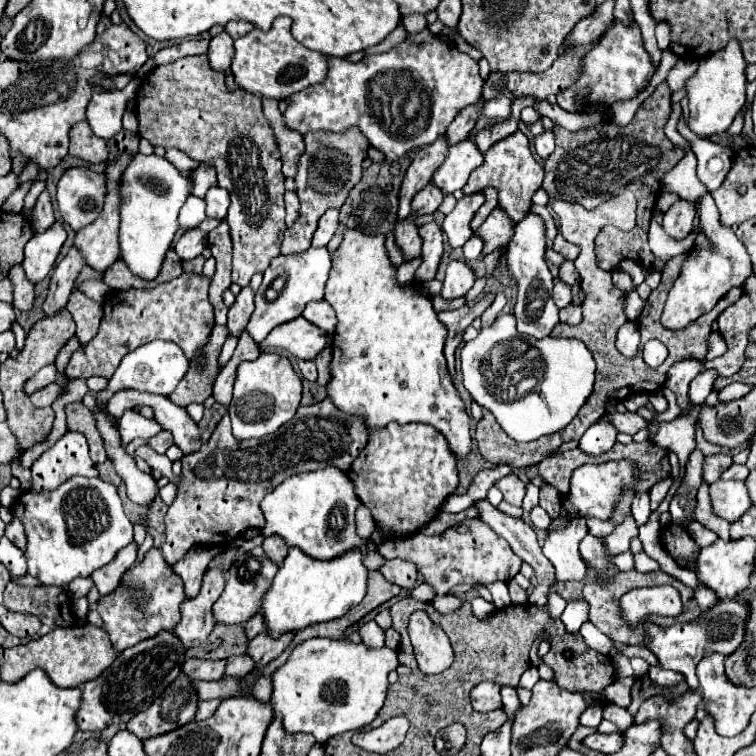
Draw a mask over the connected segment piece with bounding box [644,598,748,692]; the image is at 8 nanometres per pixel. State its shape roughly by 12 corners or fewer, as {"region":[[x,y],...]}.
{"region":[[722,600],[704,618],[670,628],[646,622],[660,668],[700,688],[708,652],[740,648],[748,604]]}

